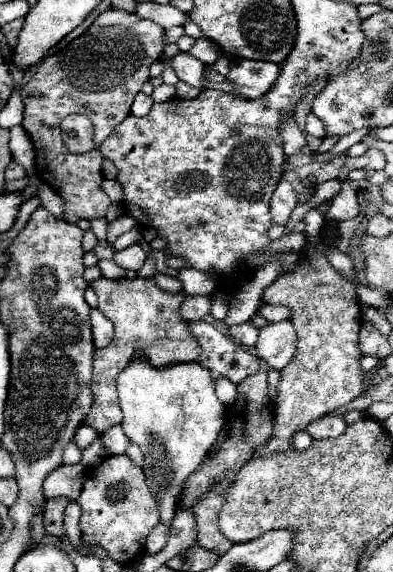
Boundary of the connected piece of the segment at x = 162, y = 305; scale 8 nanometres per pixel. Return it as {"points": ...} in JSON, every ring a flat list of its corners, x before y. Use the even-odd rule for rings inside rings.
{"points":[[99,277,91,281,91,287,99,299,99,311,109,317,115,325,115,337,103,349,95,349,93,357,93,407,89,409,85,423,95,427,99,433,121,423,121,409,117,401,115,377,117,373,135,357,151,361,153,367,165,367,169,363,195,361,199,357,199,343,189,333,189,325,179,317,179,305,185,295,171,295,157,287,153,277,135,277,135,279,105,279]]}

